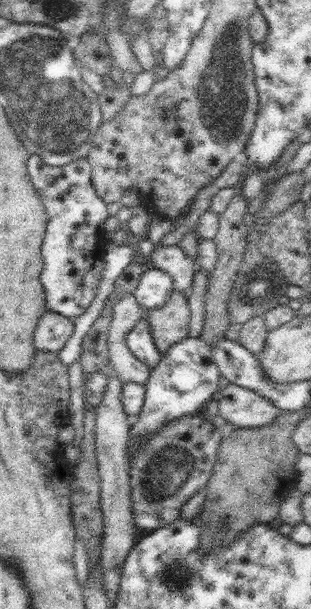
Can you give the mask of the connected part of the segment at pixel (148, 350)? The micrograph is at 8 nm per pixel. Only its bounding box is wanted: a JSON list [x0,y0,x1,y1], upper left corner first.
[126,319,163,369]

